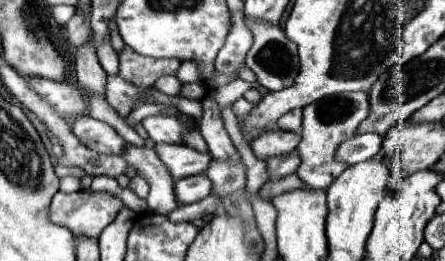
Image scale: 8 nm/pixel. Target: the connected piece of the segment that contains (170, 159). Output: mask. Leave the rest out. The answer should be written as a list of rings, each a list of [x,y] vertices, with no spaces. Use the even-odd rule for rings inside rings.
[[[157,144],[155,146],[157,156],[163,160],[163,164],[169,168],[173,178],[187,178],[195,174],[203,174],[213,156],[209,152],[199,152],[187,144]]]

